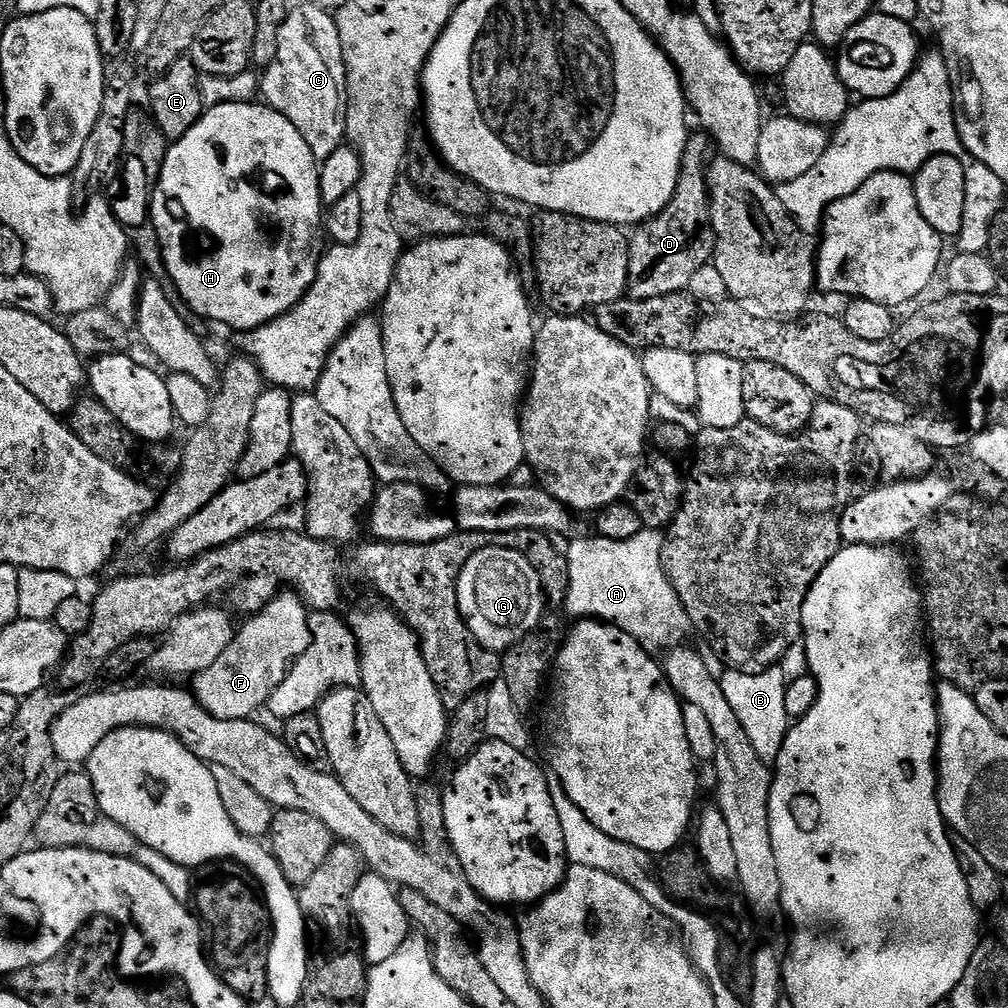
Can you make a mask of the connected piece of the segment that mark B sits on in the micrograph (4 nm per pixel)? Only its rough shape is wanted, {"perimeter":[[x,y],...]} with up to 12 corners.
{"perimeter":[[778,666],[728,670],[726,702],[765,762],[790,727]]}

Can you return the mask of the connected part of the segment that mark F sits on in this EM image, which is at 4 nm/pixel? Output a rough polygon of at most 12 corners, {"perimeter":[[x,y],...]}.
{"perimeter":[[281,591],[191,681],[223,720],[255,717],[312,645],[309,605]]}

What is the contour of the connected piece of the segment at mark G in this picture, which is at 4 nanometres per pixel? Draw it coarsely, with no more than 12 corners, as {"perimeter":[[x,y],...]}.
{"perimeter":[[483,548],[456,587],[465,629],[493,654],[537,631],[544,577]]}

